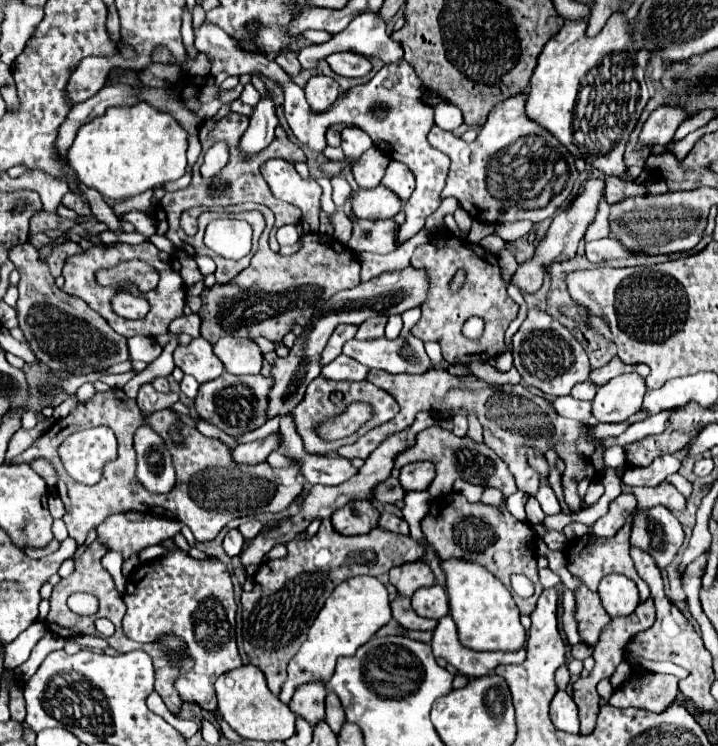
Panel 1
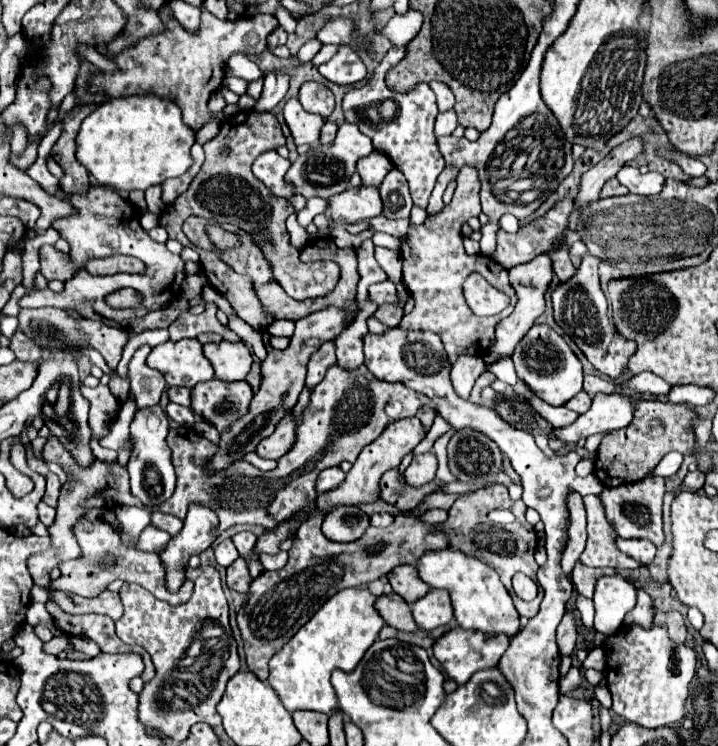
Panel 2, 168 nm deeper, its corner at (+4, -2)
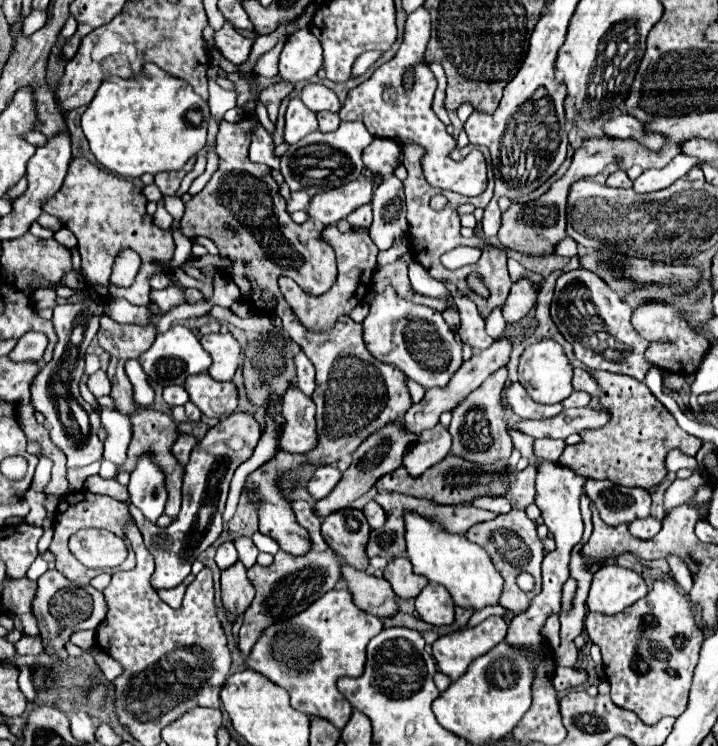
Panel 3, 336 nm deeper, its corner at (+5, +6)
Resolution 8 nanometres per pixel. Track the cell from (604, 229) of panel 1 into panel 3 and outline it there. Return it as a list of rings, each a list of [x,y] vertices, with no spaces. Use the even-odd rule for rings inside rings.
[[[565,236],[565,238],[557,244],[555,254],[557,254],[557,256],[577,256],[577,254],[579,254],[579,246],[577,246],[577,242],[573,242],[569,236]]]

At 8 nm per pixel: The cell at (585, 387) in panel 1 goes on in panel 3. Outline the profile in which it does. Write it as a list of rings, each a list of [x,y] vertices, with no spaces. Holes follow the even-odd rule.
[[[573,392],[565,402],[561,402],[563,404],[563,408],[583,408],[583,406],[587,406],[589,404],[589,400],[591,400],[591,396],[587,394],[587,392]]]

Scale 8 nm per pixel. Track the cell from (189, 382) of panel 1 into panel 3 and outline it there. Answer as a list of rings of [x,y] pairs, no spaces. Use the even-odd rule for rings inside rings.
[[[169,386],[163,390],[163,400],[169,404],[169,406],[185,406],[189,396],[185,392],[183,386]]]

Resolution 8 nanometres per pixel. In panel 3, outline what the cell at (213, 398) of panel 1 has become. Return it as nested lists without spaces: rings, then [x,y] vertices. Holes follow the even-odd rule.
[[[197,374],[185,382],[185,390],[205,416],[223,416],[237,410],[237,388],[231,382],[217,382],[209,374]]]

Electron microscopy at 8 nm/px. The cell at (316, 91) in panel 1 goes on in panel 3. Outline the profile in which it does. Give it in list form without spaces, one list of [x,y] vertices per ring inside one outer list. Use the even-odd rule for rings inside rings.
[[[307,84],[301,90],[301,100],[313,112],[321,112],[321,110],[339,112],[341,110],[341,102],[339,102],[337,94],[323,84]]]

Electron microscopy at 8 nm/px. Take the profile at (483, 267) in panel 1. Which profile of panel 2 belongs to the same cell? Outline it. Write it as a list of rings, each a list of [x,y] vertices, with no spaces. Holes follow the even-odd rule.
[[[464,166],[462,172],[458,174],[458,186],[454,192],[452,202],[436,216],[428,216],[428,220],[418,226],[408,230],[408,258],[406,258],[406,244],[402,246],[402,278],[404,286],[408,288],[412,300],[414,300],[414,310],[400,320],[400,328],[406,330],[430,330],[440,336],[450,364],[456,362],[458,356],[462,354],[472,354],[472,356],[482,356],[494,346],[494,326],[506,318],[514,310],[514,300],[516,294],[508,282],[508,270],[504,266],[498,266],[490,256],[476,254],[470,256],[464,252],[462,246],[462,225],[471,217],[478,217],[480,214],[480,200],[478,200],[480,184],[478,184],[478,174],[474,168]],[[478,272],[482,274],[496,290],[512,296],[512,302],[508,308],[504,308],[496,316],[480,318],[476,316],[470,306],[466,304],[462,284],[464,280],[472,274]]]

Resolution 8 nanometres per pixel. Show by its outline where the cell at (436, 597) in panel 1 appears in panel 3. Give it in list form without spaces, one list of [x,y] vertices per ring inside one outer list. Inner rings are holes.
[[[427,584],[415,598],[415,608],[421,620],[433,626],[451,626],[455,620],[455,604],[441,584]]]

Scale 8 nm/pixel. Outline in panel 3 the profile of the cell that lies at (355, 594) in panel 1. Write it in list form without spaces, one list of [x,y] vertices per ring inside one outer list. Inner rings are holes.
[[[331,590],[305,612],[265,628],[249,652],[251,656],[245,656],[245,666],[285,688],[293,708],[303,714],[325,718],[341,730],[349,722],[353,706],[337,690],[337,680],[343,676],[361,676],[367,660],[367,644],[381,630],[381,620],[359,610],[349,592]]]

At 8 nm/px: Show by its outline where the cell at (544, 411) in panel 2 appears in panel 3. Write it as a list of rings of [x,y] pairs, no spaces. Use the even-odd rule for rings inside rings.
[[[519,382],[511,384],[511,388],[507,390],[507,402],[519,418],[551,418],[563,410],[561,404],[553,404],[553,406],[537,404],[535,400],[529,398],[529,394]]]

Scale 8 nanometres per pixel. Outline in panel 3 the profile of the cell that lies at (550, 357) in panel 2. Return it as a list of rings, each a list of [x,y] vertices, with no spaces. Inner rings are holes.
[[[545,338],[545,340],[525,348],[521,362],[519,362],[519,382],[523,384],[523,388],[535,402],[539,402],[539,404],[563,402],[573,392],[571,376],[573,376],[573,366],[569,364],[563,348],[555,340]]]

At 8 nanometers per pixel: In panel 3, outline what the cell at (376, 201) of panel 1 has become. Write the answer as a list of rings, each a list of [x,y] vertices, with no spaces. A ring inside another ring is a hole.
[[[359,178],[339,188],[315,194],[307,206],[307,214],[317,224],[331,226],[337,224],[341,218],[347,218],[359,206],[369,204],[371,198],[373,182],[367,178]]]

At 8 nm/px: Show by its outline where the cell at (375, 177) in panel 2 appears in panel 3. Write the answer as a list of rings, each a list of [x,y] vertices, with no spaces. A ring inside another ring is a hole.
[[[375,138],[363,152],[365,168],[377,176],[393,174],[393,170],[401,164],[401,144],[389,138]]]

